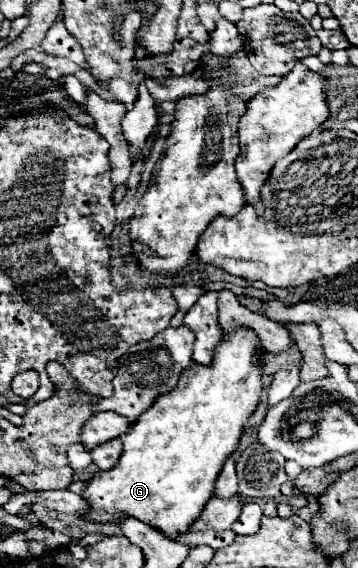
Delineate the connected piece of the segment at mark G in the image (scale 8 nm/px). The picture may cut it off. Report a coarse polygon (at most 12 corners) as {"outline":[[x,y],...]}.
{"outline":[[224,335],[120,437],[82,517],[168,539],[214,495],[262,393],[258,339]]}

